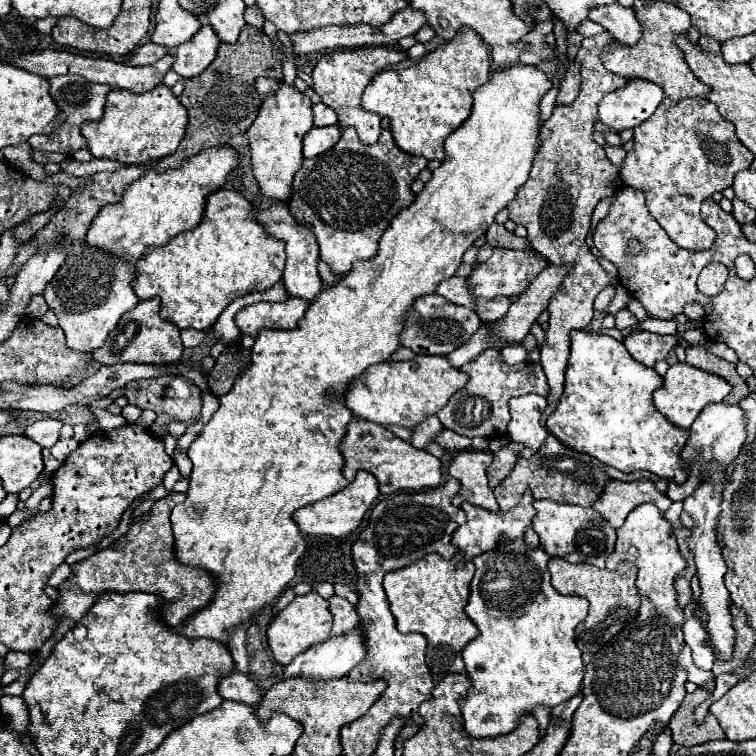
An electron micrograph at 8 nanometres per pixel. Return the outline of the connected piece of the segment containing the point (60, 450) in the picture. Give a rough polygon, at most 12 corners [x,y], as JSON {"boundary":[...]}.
{"boundary":[[59,439],[49,451],[65,461],[79,447],[75,439]]}

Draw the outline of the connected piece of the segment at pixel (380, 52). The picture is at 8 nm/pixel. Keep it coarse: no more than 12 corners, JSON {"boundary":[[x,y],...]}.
{"boundary":[[363,47],[325,53],[313,89],[375,143],[381,117],[361,107],[375,73],[407,53]]}

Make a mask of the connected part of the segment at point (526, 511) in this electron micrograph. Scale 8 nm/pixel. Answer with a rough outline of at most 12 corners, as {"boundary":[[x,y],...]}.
{"boundary":[[531,491],[511,511],[463,503],[453,533],[465,561],[523,537],[535,515]]}

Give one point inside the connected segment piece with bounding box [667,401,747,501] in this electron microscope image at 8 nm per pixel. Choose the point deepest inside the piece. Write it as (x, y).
(718, 433)

